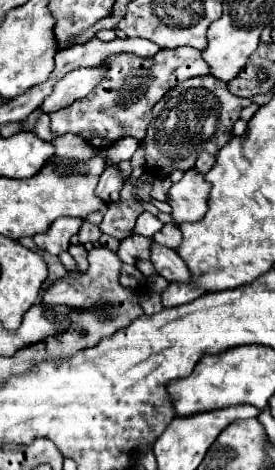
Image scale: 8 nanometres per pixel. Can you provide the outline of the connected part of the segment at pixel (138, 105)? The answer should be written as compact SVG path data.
M177 47L177 49L161 49L155 57L143 59L137 55L111 55L105 63L109 67L105 81L93 89L91 95L71 103L69 107L63 107L63 111L51 113L51 129L55 133L77 133L81 135L89 145L97 149L107 149L121 137L135 137L143 139L145 129L151 121L151 109L153 105L177 83L207 75L211 67L207 61L203 61L199 49L191 47Z

